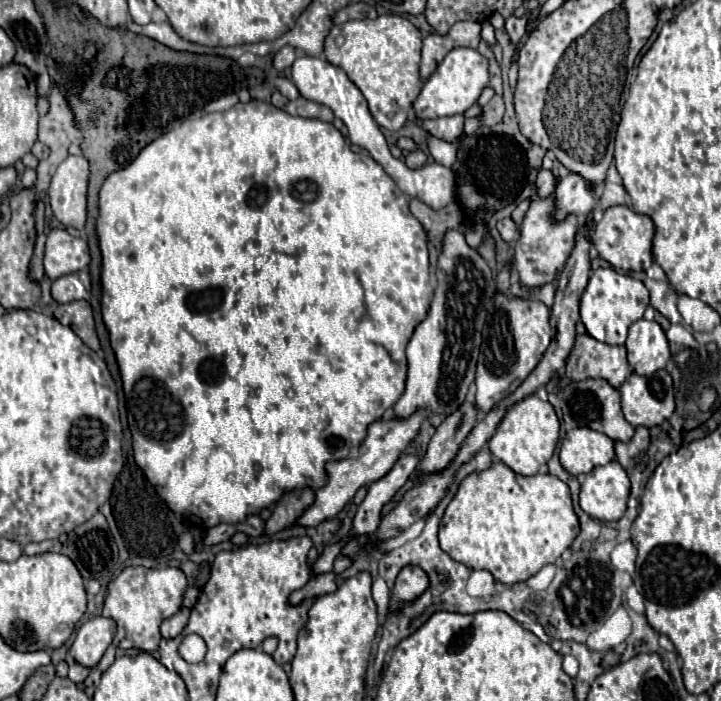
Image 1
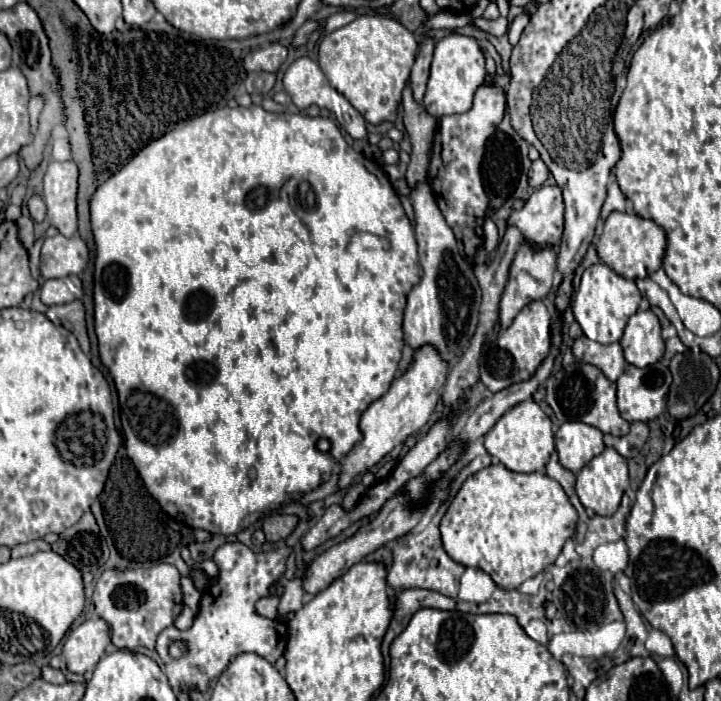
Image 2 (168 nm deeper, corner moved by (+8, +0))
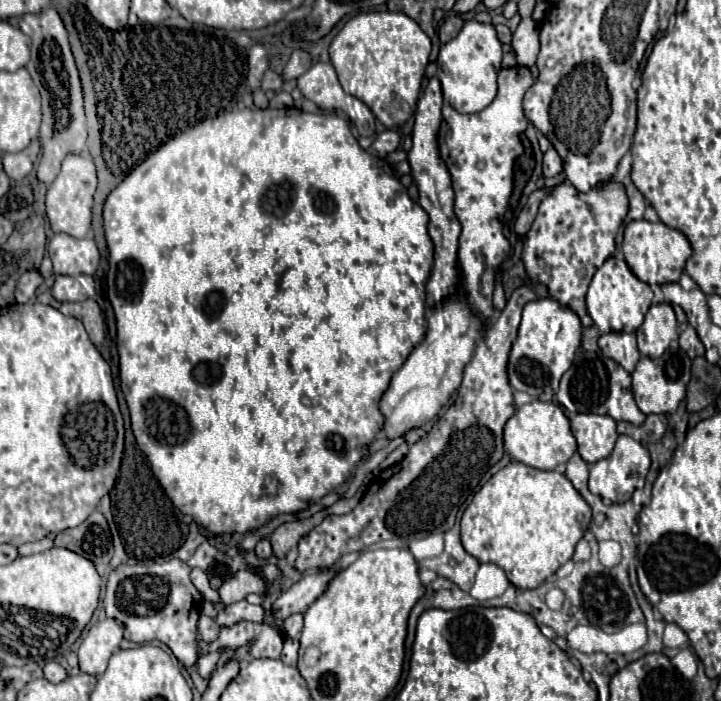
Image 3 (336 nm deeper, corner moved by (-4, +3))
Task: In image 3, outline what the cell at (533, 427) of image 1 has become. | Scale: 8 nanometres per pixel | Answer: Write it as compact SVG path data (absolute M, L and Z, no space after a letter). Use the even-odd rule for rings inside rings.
M534 400L514 412L514 416L504 426L504 450L518 462L538 468L554 470L558 464L568 462L576 452L576 440L570 432L570 422L556 402Z

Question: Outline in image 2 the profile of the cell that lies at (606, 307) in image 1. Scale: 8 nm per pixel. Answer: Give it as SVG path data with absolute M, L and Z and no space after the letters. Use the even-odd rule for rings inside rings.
M596 263L582 273L580 287L572 301L572 311L588 339L598 341L598 343L614 343L614 341L620 341L628 319L636 313L640 305L640 299L642 295L636 289L634 281L620 277L604 263Z

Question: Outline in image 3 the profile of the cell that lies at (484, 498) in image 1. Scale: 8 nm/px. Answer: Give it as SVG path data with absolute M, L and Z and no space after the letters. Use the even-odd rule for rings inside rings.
M510 462L474 494L460 522L460 538L464 550L478 562L492 562L500 566L516 588L530 590L544 584L546 578L554 576L554 572L572 558L576 542L590 526L590 518L590 506L564 474L554 470L536 470L522 462Z

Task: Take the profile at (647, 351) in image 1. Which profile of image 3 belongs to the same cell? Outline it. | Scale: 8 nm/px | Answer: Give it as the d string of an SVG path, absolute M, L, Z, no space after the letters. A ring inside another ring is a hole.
M666 302L650 306L644 318L644 324L636 330L636 338L638 338L638 350L642 356L660 358L660 354L668 350L670 342L678 338L676 316L672 306Z

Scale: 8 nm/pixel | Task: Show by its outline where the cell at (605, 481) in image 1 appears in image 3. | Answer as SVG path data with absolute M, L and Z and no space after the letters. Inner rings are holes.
M618 436L612 454L590 466L590 492L614 504L624 504L626 500L632 498L632 492L636 488L644 486L648 468L650 468L648 450L640 442L632 440L630 436Z

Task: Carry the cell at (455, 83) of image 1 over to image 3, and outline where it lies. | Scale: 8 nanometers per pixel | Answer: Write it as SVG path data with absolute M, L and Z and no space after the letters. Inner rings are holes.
M476 20L466 22L460 34L440 48L440 54L436 60L444 102L448 102L454 110L466 112L466 114L476 114L484 110L496 96L496 88L498 88L496 76L502 68L500 66L502 54L504 54L502 44L492 24L480 24Z

